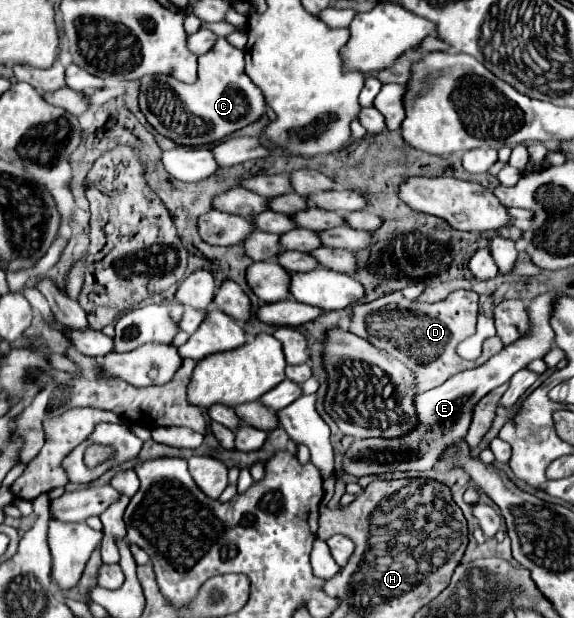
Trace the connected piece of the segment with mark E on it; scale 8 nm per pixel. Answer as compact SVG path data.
M541 294L529 304L529 314L531 314L531 332L521 338L519 342L503 348L497 356L489 358L483 366L473 368L473 370L463 370L455 376L451 376L445 384L421 392L415 396L415 404L419 406L419 418L423 418L423 426L415 430L415 434L407 434L407 438L395 438L395 440L383 440L383 438L367 438L367 440L355 440L353 446L345 452L343 456L343 468L353 474L355 478L359 476L381 476L387 472L421 472L429 470L435 466L435 458L443 454L443 450L455 442L455 438L463 438L469 430L471 424L471 414L473 406L489 394L493 388L505 384L511 380L515 372L525 368L531 360L543 358L551 344L553 344L553 330L549 326L551 318L551 302L555 300L555 294Z

